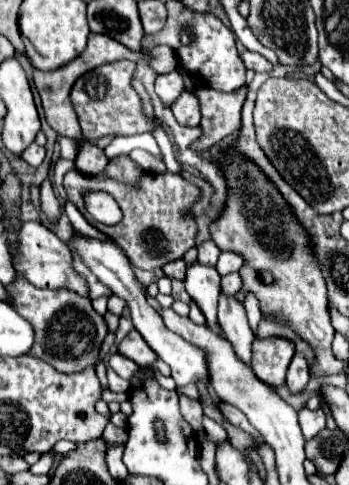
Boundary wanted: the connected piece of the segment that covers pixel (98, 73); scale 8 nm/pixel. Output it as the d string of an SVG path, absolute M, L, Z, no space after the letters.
M120 60L112 64L98 66L86 74L82 74L72 90L70 100L78 114L78 122L82 128L82 136L86 142L96 142L106 136L132 136L142 132L154 132L154 118L148 118L142 112L142 100L132 88L132 76L134 76L136 64L130 60Z

